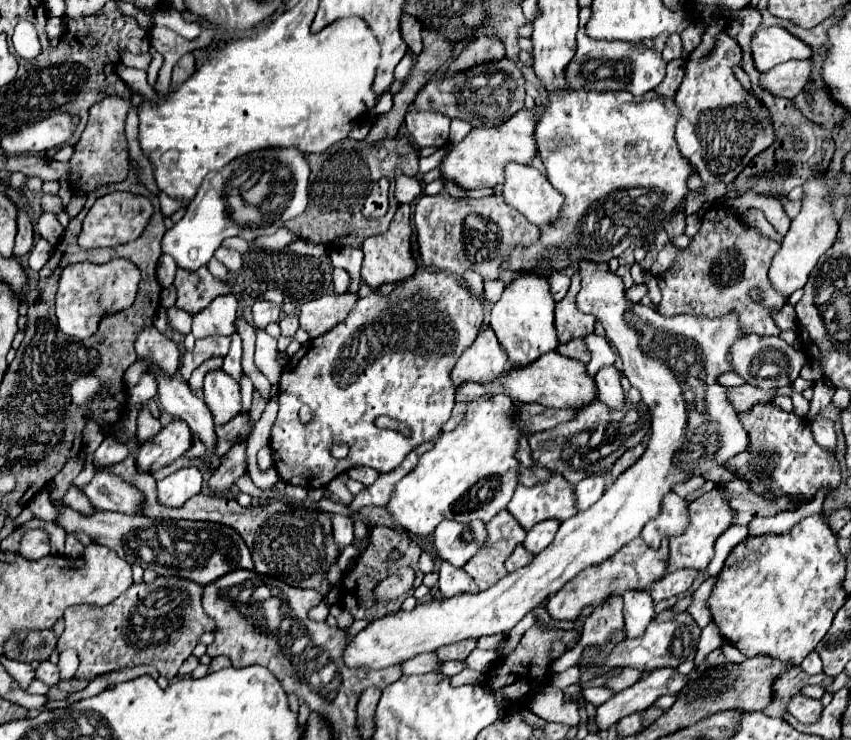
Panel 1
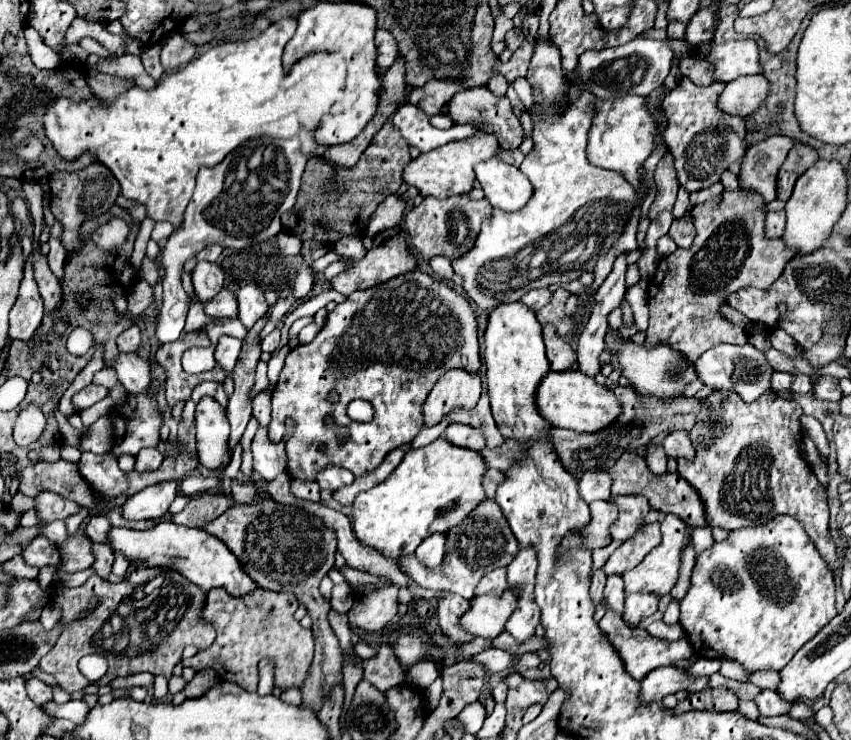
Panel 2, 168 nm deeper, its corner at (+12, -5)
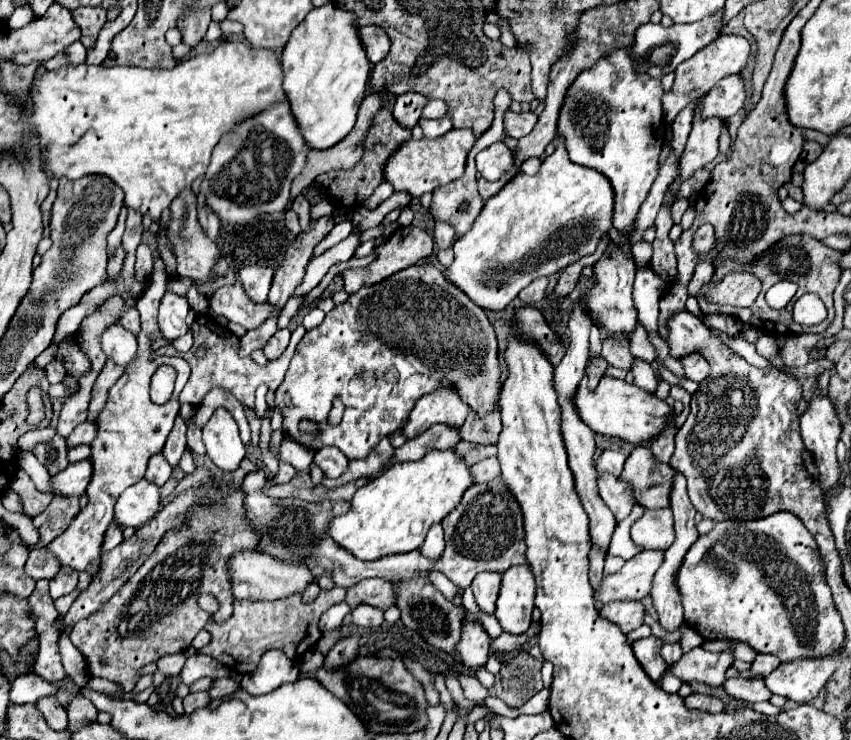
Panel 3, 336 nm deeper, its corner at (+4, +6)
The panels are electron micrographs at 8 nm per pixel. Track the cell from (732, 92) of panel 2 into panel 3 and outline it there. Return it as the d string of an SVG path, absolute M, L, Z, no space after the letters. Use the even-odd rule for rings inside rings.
M741 74L725 76L721 82L717 82L705 98L703 116L717 116L717 118L729 118L737 114L747 98L745 90L745 78Z

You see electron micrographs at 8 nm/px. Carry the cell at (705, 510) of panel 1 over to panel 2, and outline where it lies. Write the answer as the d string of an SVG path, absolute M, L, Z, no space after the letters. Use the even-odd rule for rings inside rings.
M667 515L665 521L661 523L661 533L663 533L663 541L659 547L655 547L643 561L641 565L633 567L633 571L623 575L623 583L625 583L625 593L653 593L657 597L663 597L671 591L675 579L677 579L677 567L679 567L679 557L683 547L687 545L687 525L685 521L681 521L675 515Z

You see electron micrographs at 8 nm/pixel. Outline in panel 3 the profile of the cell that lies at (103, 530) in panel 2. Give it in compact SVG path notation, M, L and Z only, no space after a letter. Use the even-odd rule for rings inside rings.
M111 522L109 528L107 528L107 532L105 532L103 550L109 552L109 550L113 550L115 546L119 546L121 542L123 542L123 530L121 530L121 526L117 526L115 522Z

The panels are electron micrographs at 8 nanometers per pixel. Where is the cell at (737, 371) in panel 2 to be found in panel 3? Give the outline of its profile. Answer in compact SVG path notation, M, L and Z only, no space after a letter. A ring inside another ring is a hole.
M701 354L683 356L683 366L685 366L685 374L689 380L701 382L709 376L709 362Z

